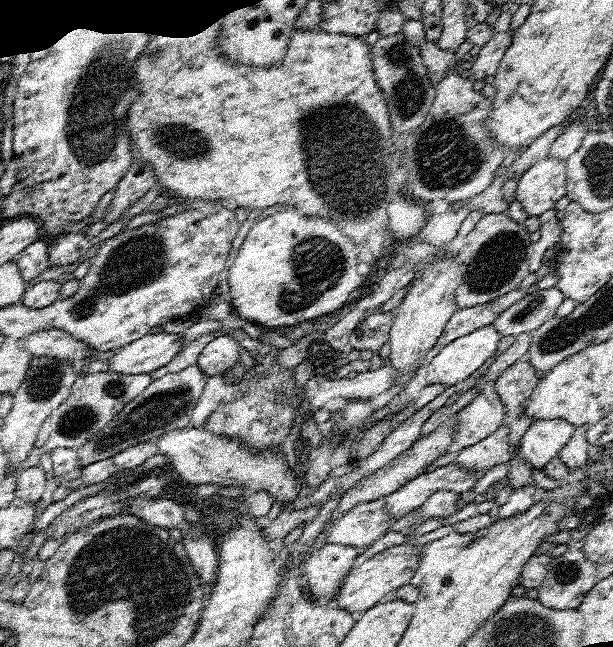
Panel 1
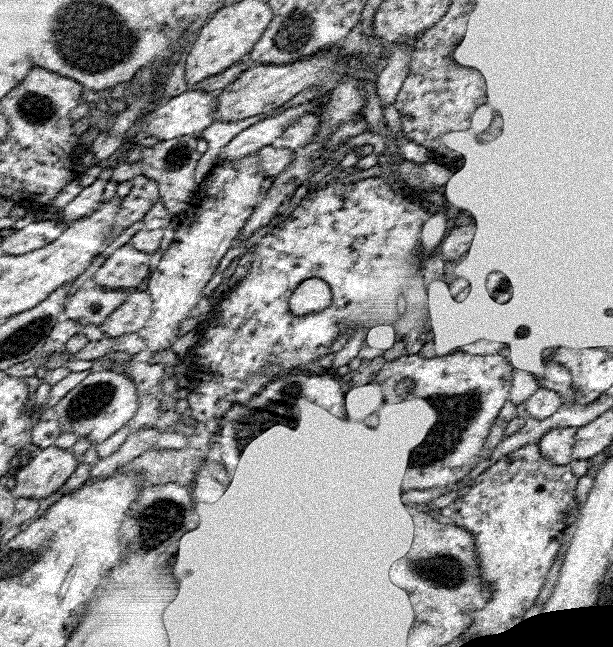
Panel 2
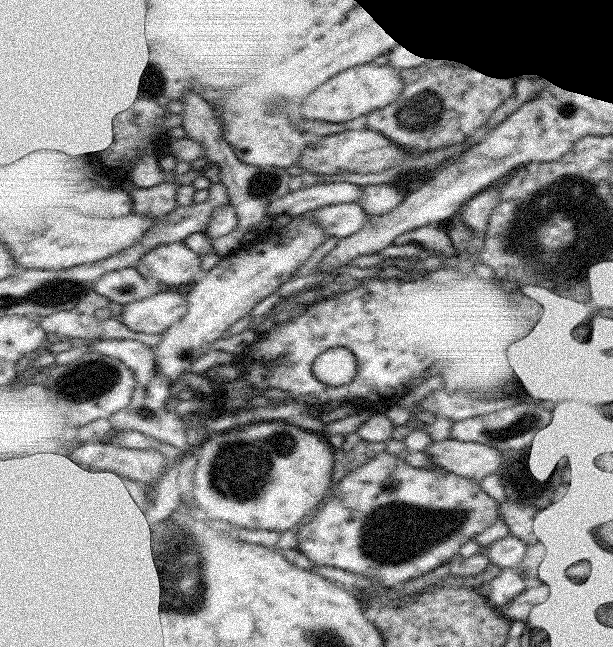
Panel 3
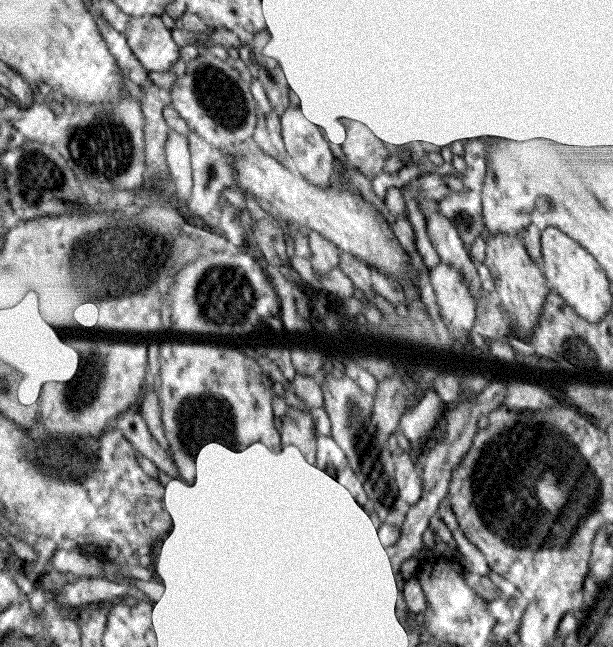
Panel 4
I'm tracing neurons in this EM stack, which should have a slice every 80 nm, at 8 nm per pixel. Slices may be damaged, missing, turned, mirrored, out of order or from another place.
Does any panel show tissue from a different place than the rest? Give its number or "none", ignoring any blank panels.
none

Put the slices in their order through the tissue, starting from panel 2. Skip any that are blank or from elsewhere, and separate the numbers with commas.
2, 3, 4, 1

